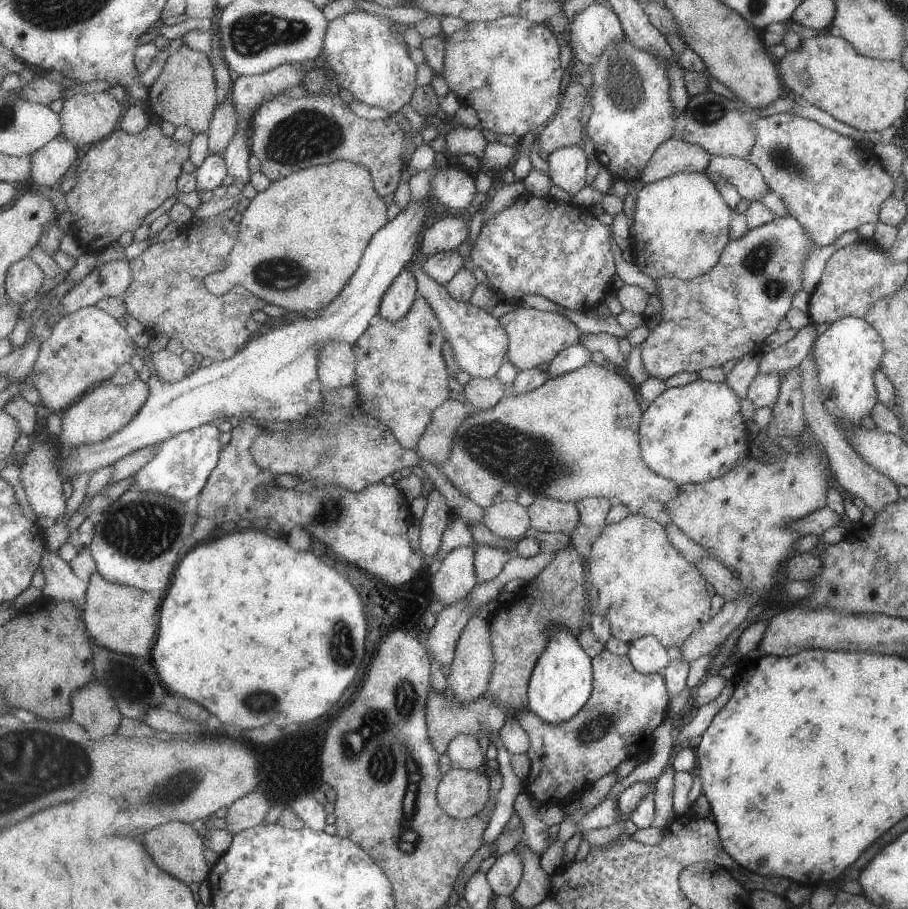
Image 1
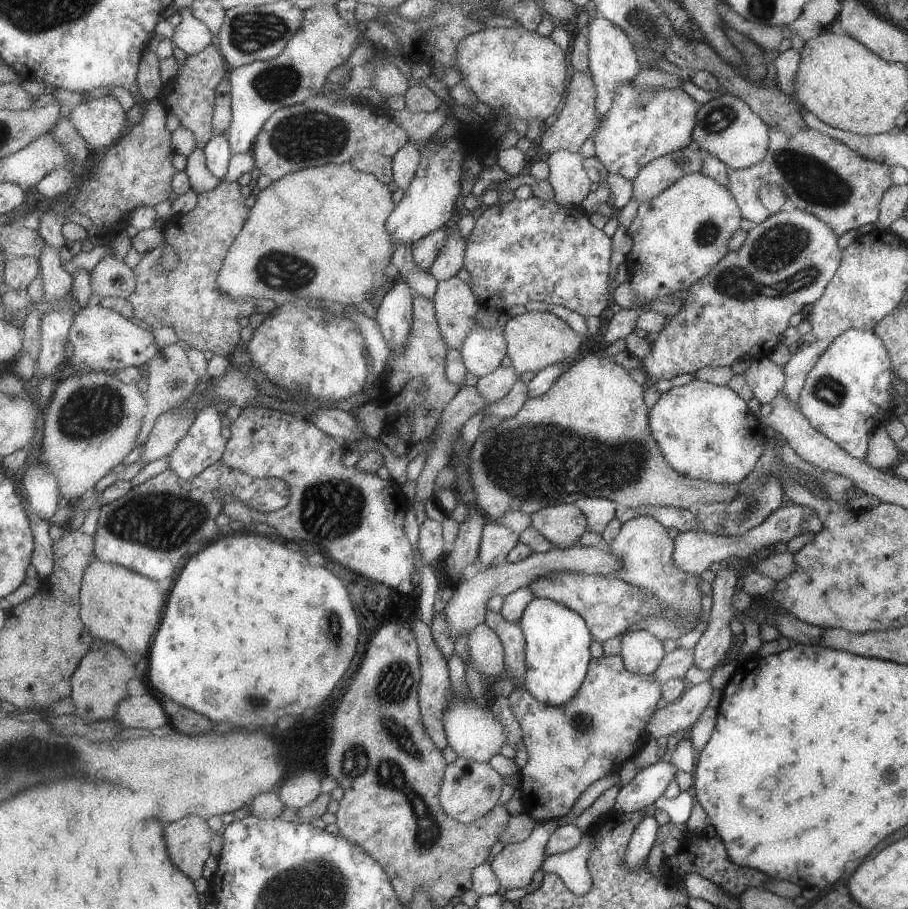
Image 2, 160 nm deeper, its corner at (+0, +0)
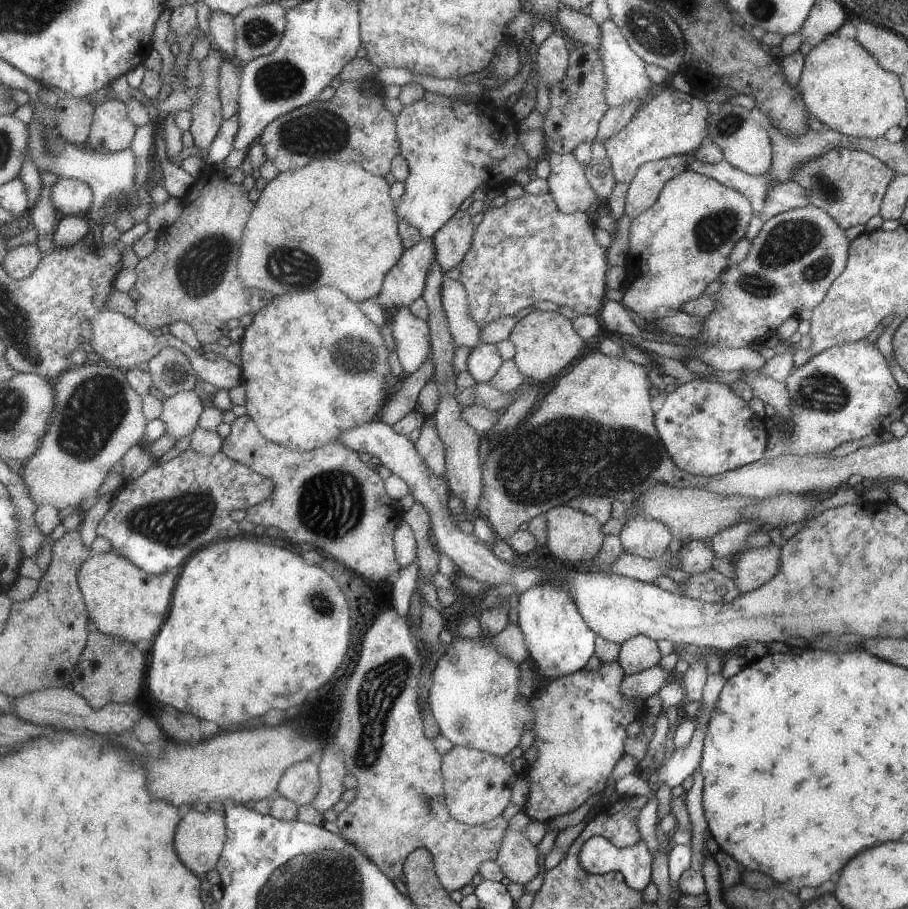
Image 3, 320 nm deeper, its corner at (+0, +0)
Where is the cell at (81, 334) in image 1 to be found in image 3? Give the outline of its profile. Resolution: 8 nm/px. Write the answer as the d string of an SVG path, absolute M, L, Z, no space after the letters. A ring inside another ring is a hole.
M111 310L101 311L91 320L90 327L94 332L94 339L91 341L91 348L93 348L94 352L101 355L104 362L125 371L134 369L143 362L149 362L165 347L178 348L184 352L189 351L187 344L173 336L173 334L162 335L152 332L135 322L134 318L129 318L123 313L116 313Z

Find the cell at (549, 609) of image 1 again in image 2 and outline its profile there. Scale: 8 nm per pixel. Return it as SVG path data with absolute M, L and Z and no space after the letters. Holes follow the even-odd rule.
M486 609L484 623L495 631L504 652L504 671L506 676L519 683L525 668L525 642L522 628L517 623L507 622L499 613Z

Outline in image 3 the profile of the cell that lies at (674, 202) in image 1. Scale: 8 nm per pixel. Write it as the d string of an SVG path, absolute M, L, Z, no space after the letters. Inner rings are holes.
M685 170L662 186L658 200L638 217L630 220L627 256L624 260L627 281L622 296L627 308L643 318L670 317L680 306L703 295L705 286L727 268L727 254L745 236L747 225L755 214L746 195L726 187L715 179Z

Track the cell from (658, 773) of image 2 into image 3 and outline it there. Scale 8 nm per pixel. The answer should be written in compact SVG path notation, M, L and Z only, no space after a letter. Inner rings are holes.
M703 727L694 729L689 742L684 747L676 748L665 764L658 766L656 786L660 780L670 788L681 785L683 779L692 774L700 765L705 731Z

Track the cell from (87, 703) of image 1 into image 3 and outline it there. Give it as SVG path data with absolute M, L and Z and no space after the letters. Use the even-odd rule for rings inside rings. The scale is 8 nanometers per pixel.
M90 618L87 646L74 672L73 688L97 710L109 703L131 703L138 700L147 664L147 656L134 642L106 635Z

